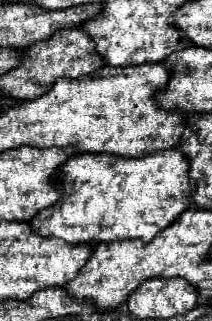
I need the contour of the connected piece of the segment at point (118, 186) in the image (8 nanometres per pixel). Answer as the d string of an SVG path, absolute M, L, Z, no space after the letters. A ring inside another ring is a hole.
M179 149L143 157L117 157L109 153L75 155L61 169L63 197L53 207L41 211L31 225L43 237L57 237L73 245L135 237L151 241L191 207L195 183L189 179L189 167L189 159Z

